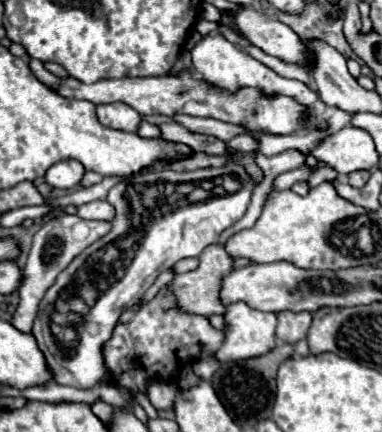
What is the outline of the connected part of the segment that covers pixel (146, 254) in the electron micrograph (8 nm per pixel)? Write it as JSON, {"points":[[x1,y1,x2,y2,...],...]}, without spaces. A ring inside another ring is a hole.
{"points":[[226,164,222,168,202,168,194,172,162,170,142,174,130,182,118,182,110,188,108,202,116,208,112,230,78,254,68,268,58,274,56,282,46,290,34,320,32,336,46,358,52,382,76,388,102,384,106,380,102,346,110,340,122,310,140,300,158,274,182,258,200,256,206,246,218,240,222,230,238,222,250,206,254,186,256,180,244,166],[232,184,236,184,236,190,230,190],[82,270,88,274,90,286,94,286,94,304,86,316,72,322,76,340,72,346,64,346,56,334,52,334,50,316,56,312,62,290,66,290,82,274]]}

